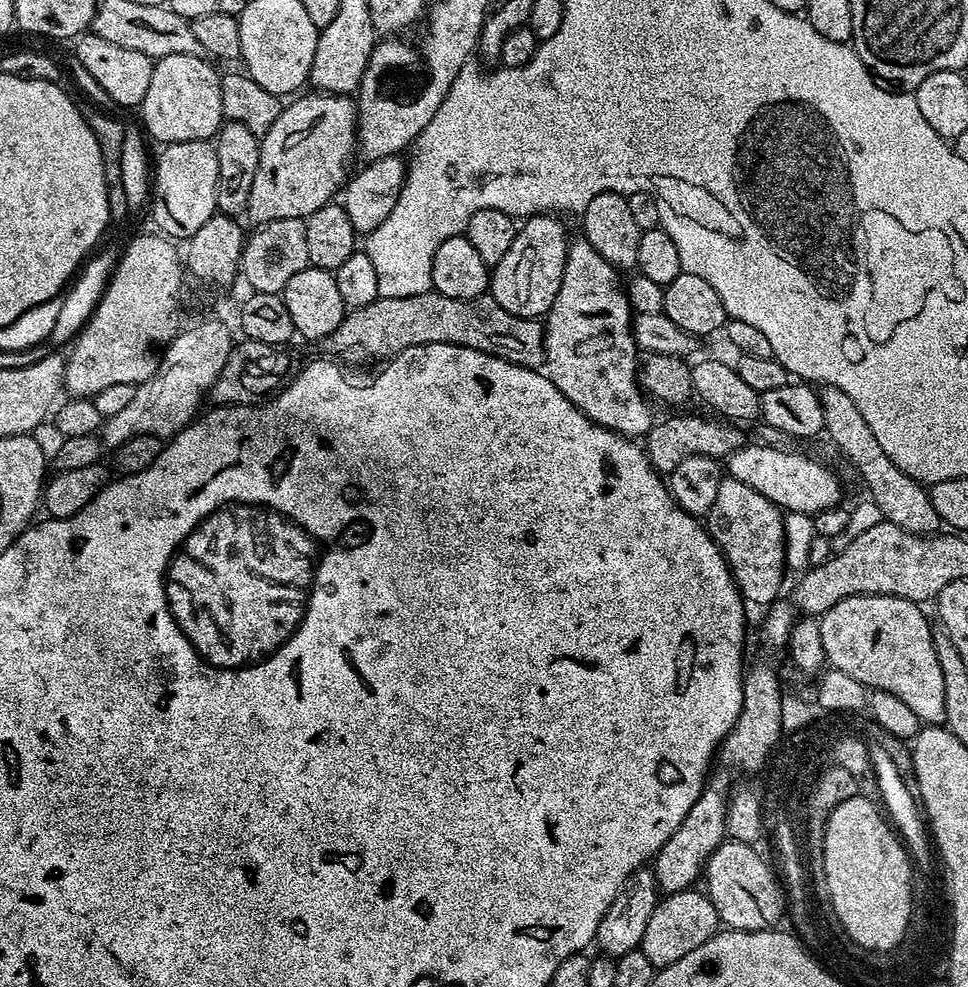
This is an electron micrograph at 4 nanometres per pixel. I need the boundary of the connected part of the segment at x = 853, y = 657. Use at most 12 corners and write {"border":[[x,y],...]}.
{"border":[[844,596],[825,661],[940,726],[946,682],[917,601]]}

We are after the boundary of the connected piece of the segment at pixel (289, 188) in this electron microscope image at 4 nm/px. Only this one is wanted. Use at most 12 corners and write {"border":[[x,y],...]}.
{"border":[[319,90],[260,141],[246,220],[333,203],[358,144],[356,101]]}

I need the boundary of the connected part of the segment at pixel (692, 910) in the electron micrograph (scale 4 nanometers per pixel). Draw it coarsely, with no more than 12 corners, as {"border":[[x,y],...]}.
{"border":[[703,891],[667,893],[638,949],[659,970],[721,931]]}

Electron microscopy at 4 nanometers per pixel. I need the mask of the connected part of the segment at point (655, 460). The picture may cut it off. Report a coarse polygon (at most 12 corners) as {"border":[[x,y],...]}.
{"border":[[668,416],[646,437],[648,461],[671,474],[685,456],[720,462],[745,445],[723,418]]}

